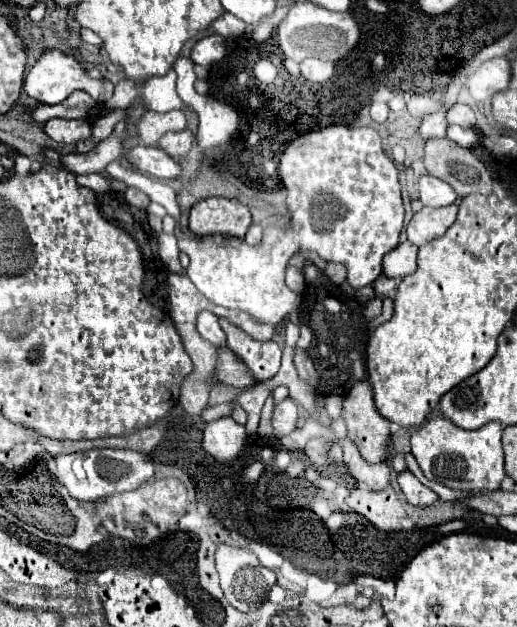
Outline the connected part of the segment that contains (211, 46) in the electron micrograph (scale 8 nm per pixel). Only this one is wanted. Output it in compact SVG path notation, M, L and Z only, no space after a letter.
M218 35L202 37L202 39L196 41L196 45L192 47L192 61L194 61L196 65L202 65L202 67L212 67L212 65L216 65L224 55L226 55L224 39L218 37Z

